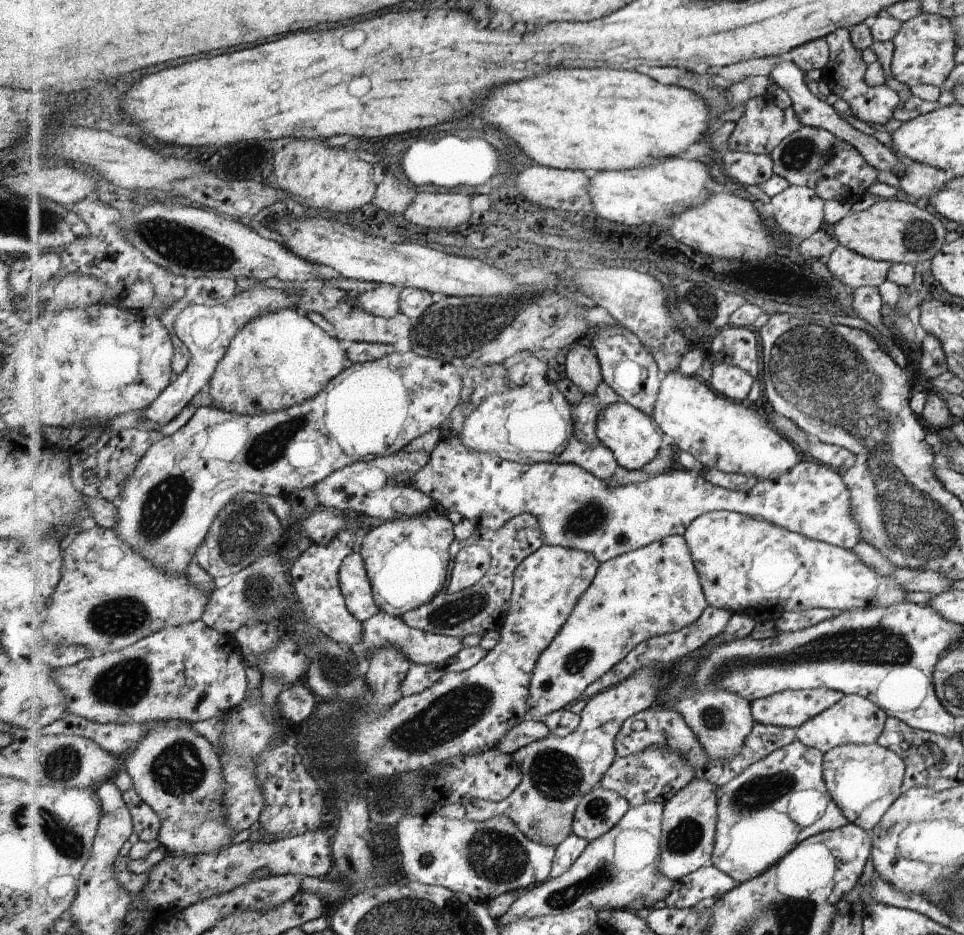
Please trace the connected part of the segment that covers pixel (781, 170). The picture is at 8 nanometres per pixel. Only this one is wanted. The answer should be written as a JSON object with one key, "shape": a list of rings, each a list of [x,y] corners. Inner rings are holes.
{"shape":[[[803,125],[801,130],[787,136],[775,150],[770,154],[774,162],[774,174],[789,180],[791,185],[809,186],[820,193],[821,198],[827,200],[838,200],[844,202],[854,202],[855,200],[868,194],[871,186],[877,178],[878,170],[869,164],[868,160],[848,142],[844,142],[831,134],[828,130],[809,125]]]}

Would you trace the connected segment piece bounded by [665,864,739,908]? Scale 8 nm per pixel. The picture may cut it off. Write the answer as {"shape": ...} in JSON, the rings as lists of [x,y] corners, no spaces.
{"shape":[[[715,865],[700,868],[673,884],[673,892],[666,898],[671,908],[691,908],[705,899],[713,899],[731,892],[739,883]]]}

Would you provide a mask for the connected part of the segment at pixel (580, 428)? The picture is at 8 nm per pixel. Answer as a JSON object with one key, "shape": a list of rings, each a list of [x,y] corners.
{"shape":[[[601,380],[595,392],[583,394],[581,400],[572,408],[577,438],[587,444],[599,444],[600,438],[596,433],[598,412],[622,400],[619,392],[615,392],[611,384],[604,380]]]}

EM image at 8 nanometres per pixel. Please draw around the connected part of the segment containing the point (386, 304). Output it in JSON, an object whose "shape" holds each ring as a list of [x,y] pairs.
{"shape":[[[382,283],[375,290],[357,295],[357,302],[367,312],[373,312],[373,314],[385,318],[393,318],[401,313],[399,299],[402,291],[399,292],[399,289],[398,286]]]}

